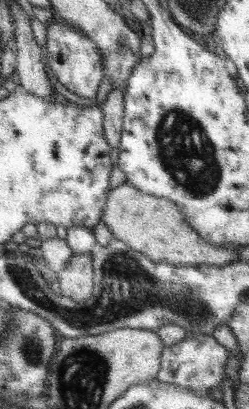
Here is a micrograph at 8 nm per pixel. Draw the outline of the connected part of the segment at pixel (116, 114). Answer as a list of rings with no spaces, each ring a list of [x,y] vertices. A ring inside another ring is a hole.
[[[113,89],[99,106],[103,112],[103,136],[111,148],[120,144],[124,122],[122,112],[124,101],[125,89]]]

